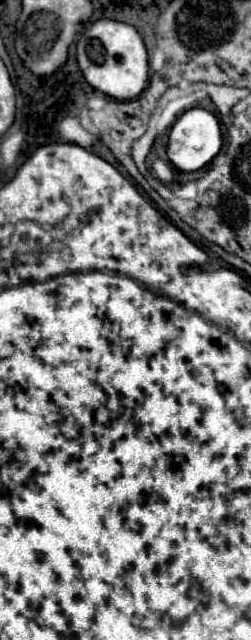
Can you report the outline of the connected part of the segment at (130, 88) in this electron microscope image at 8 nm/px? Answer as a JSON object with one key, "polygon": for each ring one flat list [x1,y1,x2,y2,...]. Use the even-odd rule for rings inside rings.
{"polygon":[[113,19,95,21,77,43,77,63,93,89,119,101,139,97,149,81,149,63,143,37,137,33,133,25,121,21],[101,47,105,51,105,57,101,57]]}

